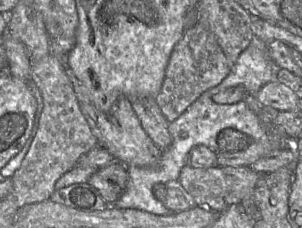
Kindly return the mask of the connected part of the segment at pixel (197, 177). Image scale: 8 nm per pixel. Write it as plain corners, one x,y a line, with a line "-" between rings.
186,164
178,179
178,183
190,196
193,206
209,208
221,212
230,205
240,204
253,191
261,174
251,167
215,166
210,168
194,168

